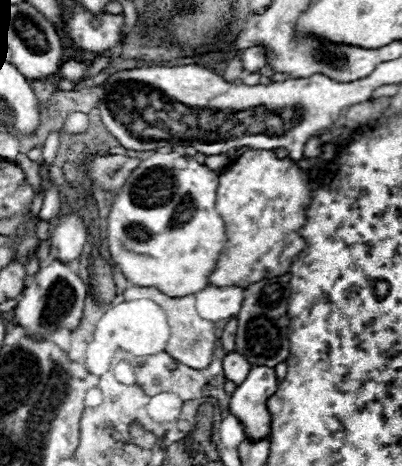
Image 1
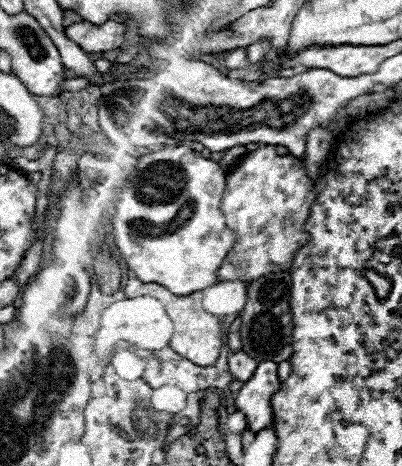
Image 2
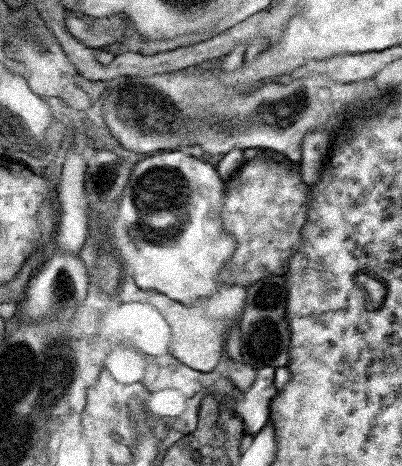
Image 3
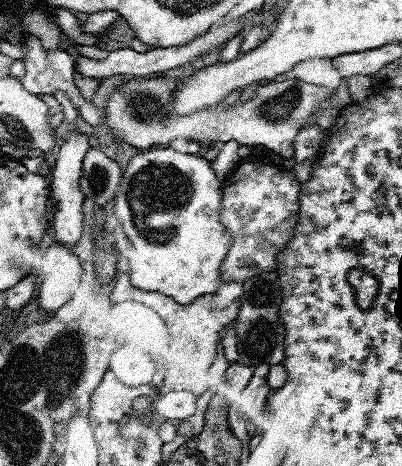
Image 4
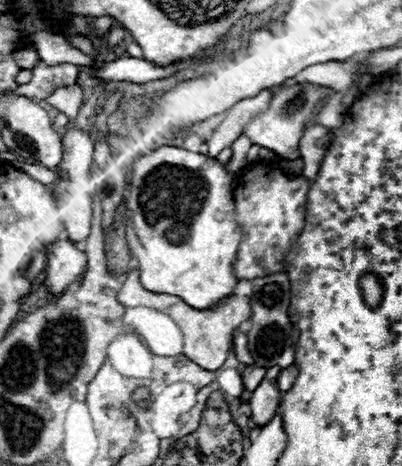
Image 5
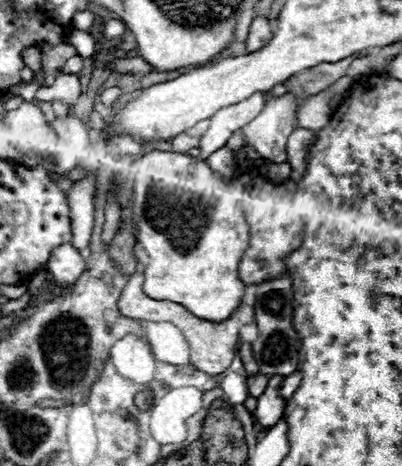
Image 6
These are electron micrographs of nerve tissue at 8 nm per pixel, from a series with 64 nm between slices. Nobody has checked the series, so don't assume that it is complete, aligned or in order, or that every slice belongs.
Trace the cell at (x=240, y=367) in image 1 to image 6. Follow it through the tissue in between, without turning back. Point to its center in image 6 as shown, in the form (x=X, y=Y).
(x=256, y=383)

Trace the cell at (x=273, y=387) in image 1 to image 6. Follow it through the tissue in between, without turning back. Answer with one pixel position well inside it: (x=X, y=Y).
(x=271, y=407)

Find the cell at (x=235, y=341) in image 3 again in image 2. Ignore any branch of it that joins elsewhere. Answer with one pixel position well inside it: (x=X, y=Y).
(x=233, y=337)

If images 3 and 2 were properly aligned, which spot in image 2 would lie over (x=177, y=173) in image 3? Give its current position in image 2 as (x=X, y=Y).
(x=180, y=168)

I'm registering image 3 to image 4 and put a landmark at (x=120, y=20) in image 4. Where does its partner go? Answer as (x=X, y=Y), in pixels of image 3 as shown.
(x=126, y=23)

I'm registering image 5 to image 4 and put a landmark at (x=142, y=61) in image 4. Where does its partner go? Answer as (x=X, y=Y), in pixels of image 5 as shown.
(x=144, y=67)

